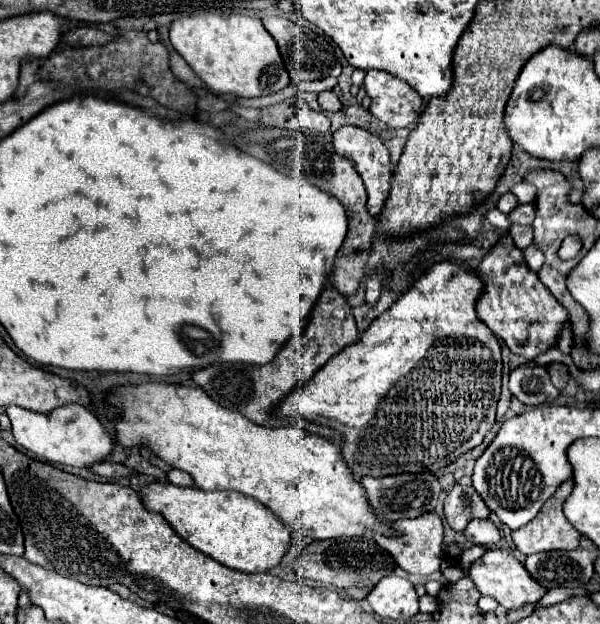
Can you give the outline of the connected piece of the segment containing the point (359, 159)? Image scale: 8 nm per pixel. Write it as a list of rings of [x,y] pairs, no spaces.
[[[342,126],[334,132],[334,148],[340,156],[348,158],[356,172],[362,176],[366,192],[368,192],[368,212],[372,216],[378,216],[384,208],[384,202],[390,192],[390,180],[392,180],[392,164],[390,164],[390,154],[388,148],[382,144],[382,140],[374,134],[370,134],[364,128],[358,126]]]

